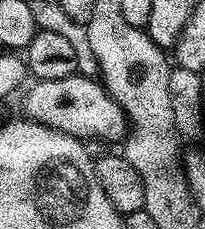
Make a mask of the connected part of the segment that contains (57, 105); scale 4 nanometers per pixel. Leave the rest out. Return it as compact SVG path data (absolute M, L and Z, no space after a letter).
M76 73L64 80L38 80L33 84L34 87L31 85L25 91L25 94L27 93L25 117L29 121L38 122L41 126L47 126L83 140L99 138L102 142L120 141L121 143L127 137L127 113L107 92L101 81Z

